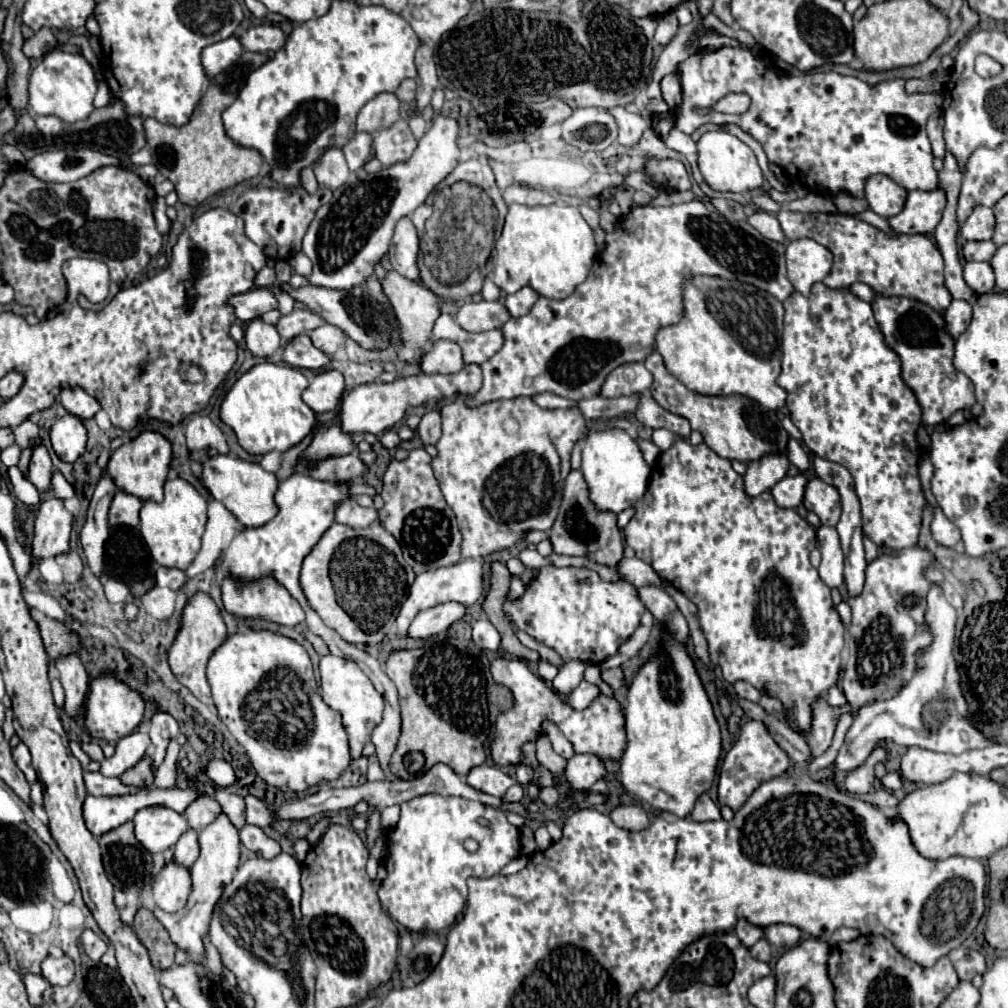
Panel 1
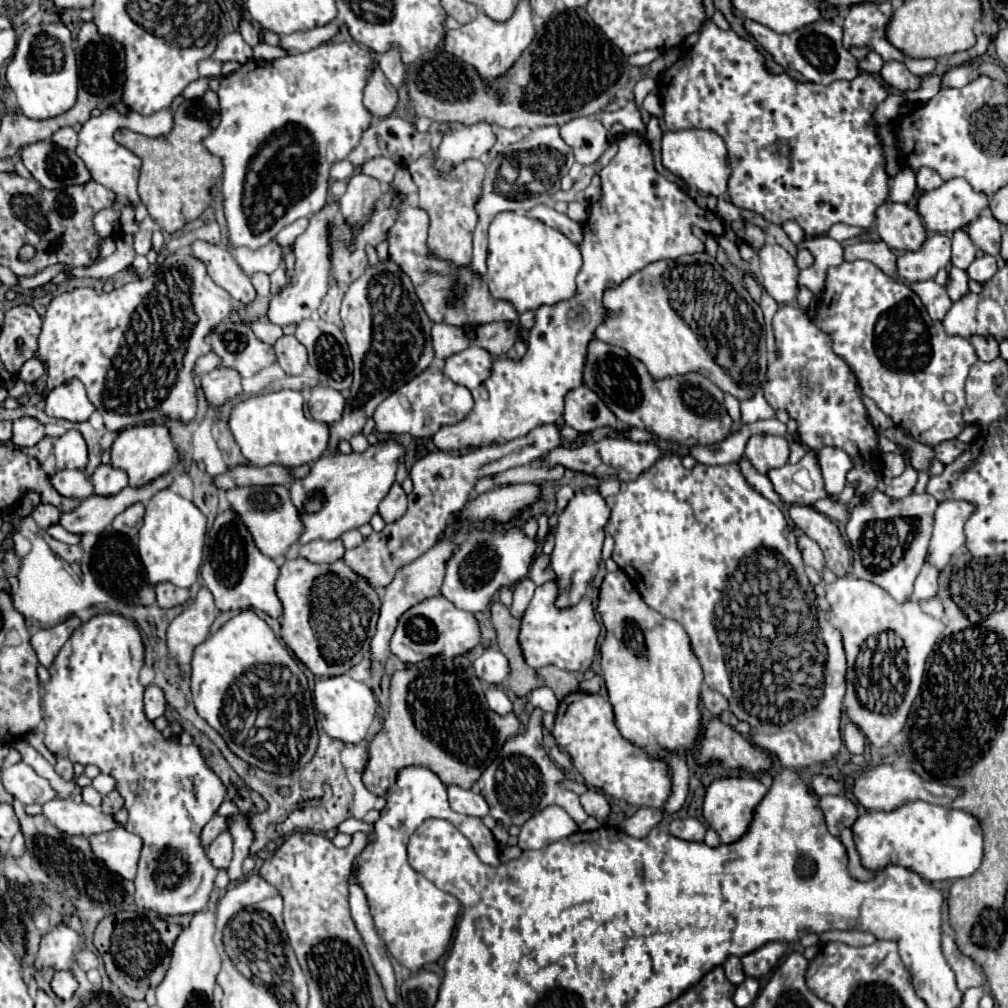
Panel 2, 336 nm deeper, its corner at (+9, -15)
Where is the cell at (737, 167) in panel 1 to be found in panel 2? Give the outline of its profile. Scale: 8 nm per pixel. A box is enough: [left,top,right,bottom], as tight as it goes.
[662,129,730,197]

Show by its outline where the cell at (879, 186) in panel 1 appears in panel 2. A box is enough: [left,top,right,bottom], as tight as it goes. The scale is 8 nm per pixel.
[876,203,928,251]

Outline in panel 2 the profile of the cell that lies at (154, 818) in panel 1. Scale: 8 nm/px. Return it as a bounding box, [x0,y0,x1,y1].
[90,827,142,881]

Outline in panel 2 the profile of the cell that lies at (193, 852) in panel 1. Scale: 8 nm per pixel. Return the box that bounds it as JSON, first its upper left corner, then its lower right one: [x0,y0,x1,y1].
[202,815,226,847]

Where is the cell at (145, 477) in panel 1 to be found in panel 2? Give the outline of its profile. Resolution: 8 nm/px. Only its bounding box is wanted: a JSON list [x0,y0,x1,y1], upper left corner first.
[112,425,178,487]

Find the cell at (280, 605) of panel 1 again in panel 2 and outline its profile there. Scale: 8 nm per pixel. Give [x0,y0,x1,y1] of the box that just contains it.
[202,509,282,619]

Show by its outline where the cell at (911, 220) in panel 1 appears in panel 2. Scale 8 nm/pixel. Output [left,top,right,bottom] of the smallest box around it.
[918,179,988,233]

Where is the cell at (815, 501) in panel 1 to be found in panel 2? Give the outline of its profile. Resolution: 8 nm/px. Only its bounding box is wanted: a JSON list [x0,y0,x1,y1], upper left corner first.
[788,505,850,577]

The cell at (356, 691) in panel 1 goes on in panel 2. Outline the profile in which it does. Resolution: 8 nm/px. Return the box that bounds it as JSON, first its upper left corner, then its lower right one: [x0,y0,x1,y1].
[314,675,378,745]

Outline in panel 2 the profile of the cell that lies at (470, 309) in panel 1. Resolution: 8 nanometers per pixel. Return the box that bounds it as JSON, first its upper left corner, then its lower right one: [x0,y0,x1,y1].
[432,323,470,359]

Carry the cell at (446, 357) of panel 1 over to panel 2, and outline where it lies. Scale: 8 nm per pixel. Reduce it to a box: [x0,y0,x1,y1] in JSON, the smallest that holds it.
[444,345,496,389]

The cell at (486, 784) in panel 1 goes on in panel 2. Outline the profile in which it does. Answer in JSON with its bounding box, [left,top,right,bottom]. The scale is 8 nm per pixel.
[448,785,488,817]

